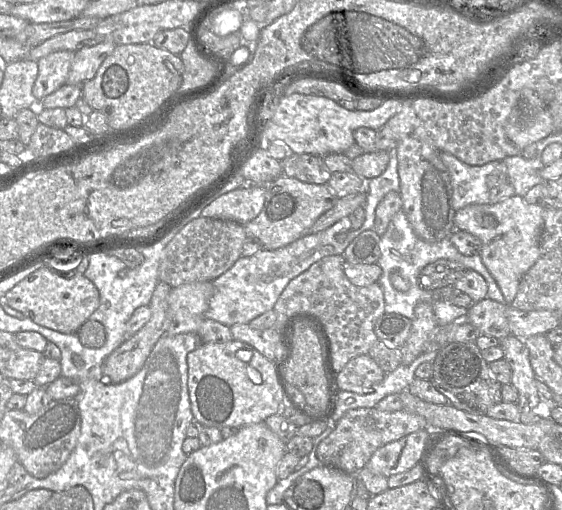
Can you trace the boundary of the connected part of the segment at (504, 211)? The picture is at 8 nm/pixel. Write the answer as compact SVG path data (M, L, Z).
M514 195L496 204L470 204L455 213L455 229L467 231L481 241L482 262L508 305L517 294L521 278L539 257L543 211L544 205L529 204L523 196Z

